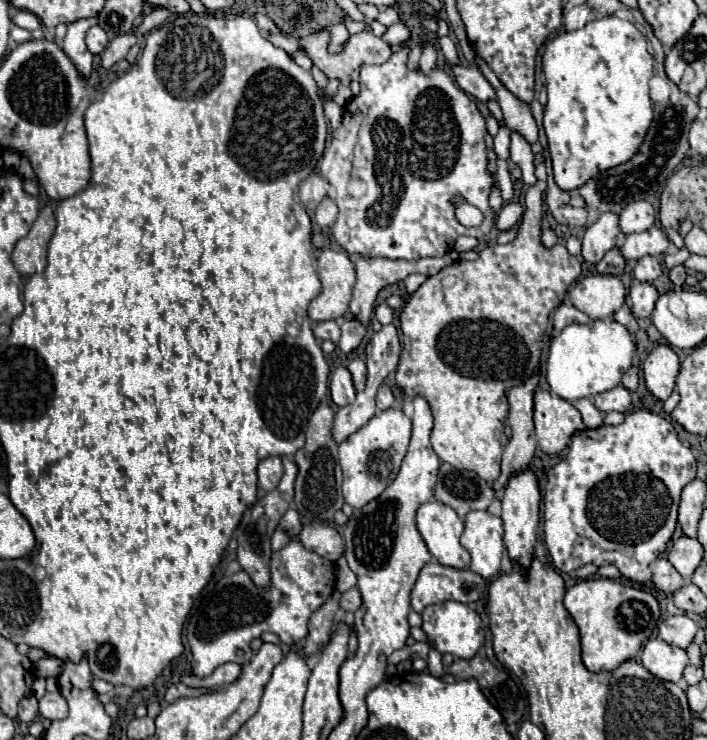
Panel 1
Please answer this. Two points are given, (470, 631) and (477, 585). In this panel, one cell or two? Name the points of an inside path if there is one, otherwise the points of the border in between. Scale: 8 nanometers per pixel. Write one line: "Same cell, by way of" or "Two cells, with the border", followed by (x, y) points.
Two cells, with the border (435, 604), (442, 604), (442, 602), (447, 602), (448, 600), (455, 600), (456, 602), (462, 602), (462, 604), (474, 606)

